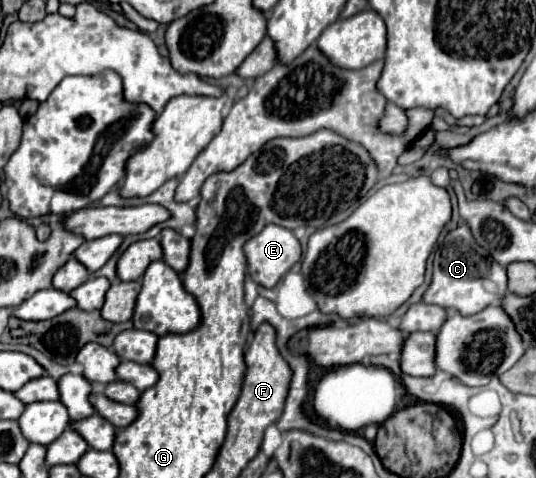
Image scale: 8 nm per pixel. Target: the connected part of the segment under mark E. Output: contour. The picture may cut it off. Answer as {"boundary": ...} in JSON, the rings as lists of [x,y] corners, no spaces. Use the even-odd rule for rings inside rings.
{"boundary":[[[267,225],[245,243],[249,275],[257,285],[275,287],[279,279],[301,259],[301,245],[293,231]]]}

